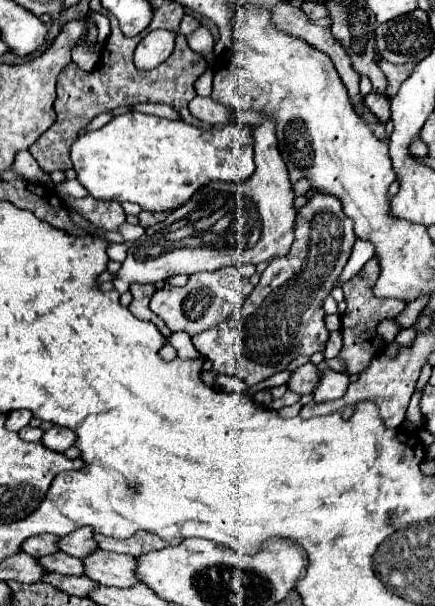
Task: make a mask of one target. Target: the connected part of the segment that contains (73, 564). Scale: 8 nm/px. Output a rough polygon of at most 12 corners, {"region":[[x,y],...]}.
{"region":[[63,551],[41,557],[45,569],[85,575],[83,559]]}

